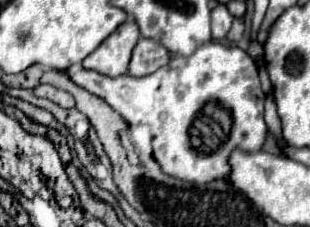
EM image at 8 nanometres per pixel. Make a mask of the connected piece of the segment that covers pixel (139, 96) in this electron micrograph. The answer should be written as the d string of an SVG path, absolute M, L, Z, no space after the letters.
M207 42L195 50L191 56L171 56L171 60L155 70L153 74L135 78L135 76L117 76L109 78L93 70L79 70L77 74L69 76L77 86L97 94L103 98L113 110L125 118L129 126L149 126L153 136L153 158L165 170L165 174L185 180L185 182L213 182L217 178L229 176L229 154L233 150L243 152L259 152L265 144L267 124L263 120L263 104L265 94L259 84L257 64L253 58L237 48L225 46L219 42Z

